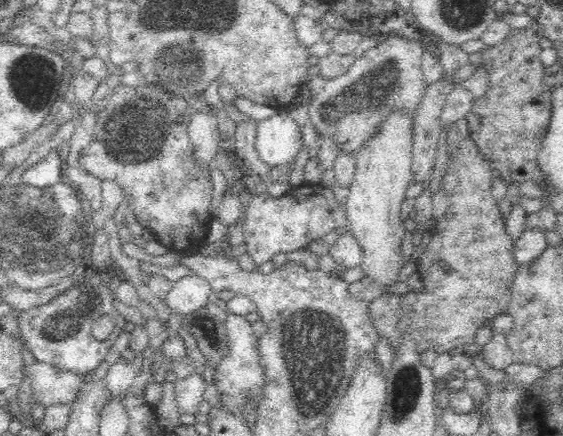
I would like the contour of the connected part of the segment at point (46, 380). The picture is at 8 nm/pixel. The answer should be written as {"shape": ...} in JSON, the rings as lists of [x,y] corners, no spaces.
{"shape":[[[37,357],[29,365],[21,365],[23,383],[29,383],[31,407],[53,407],[53,405],[73,405],[81,389],[83,377],[73,371],[63,371],[55,363],[39,361]]]}

